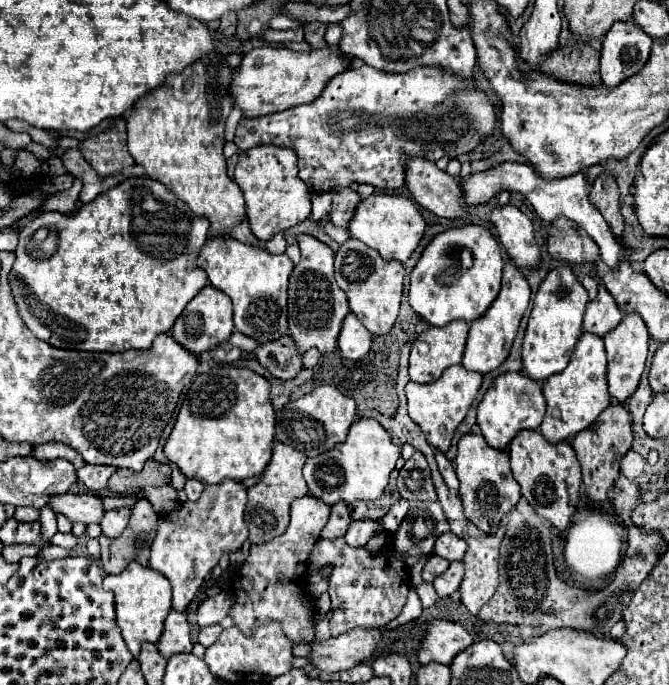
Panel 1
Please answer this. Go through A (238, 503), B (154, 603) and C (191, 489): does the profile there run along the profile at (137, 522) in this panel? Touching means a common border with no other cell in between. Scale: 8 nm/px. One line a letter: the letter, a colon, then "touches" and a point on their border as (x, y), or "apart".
A: touches (153, 540)
B: touches (126, 566)
C: apart

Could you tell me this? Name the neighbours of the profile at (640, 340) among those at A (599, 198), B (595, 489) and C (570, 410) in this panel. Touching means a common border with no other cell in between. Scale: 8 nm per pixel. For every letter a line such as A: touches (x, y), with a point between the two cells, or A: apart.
A: apart
B: touches (619, 402)
C: touches (606, 370)

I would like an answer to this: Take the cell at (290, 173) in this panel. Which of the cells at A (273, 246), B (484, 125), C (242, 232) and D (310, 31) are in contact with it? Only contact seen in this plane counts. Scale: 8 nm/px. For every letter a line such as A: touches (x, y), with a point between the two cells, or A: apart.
A: touches (272, 236)
B: touches (292, 151)
C: touches (251, 230)
D: apart

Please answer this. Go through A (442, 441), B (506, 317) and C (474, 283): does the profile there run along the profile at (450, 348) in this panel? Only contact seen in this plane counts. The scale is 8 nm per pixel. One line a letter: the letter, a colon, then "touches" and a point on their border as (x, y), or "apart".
A: touches (438, 378)
B: touches (465, 343)
C: touches (450, 322)

